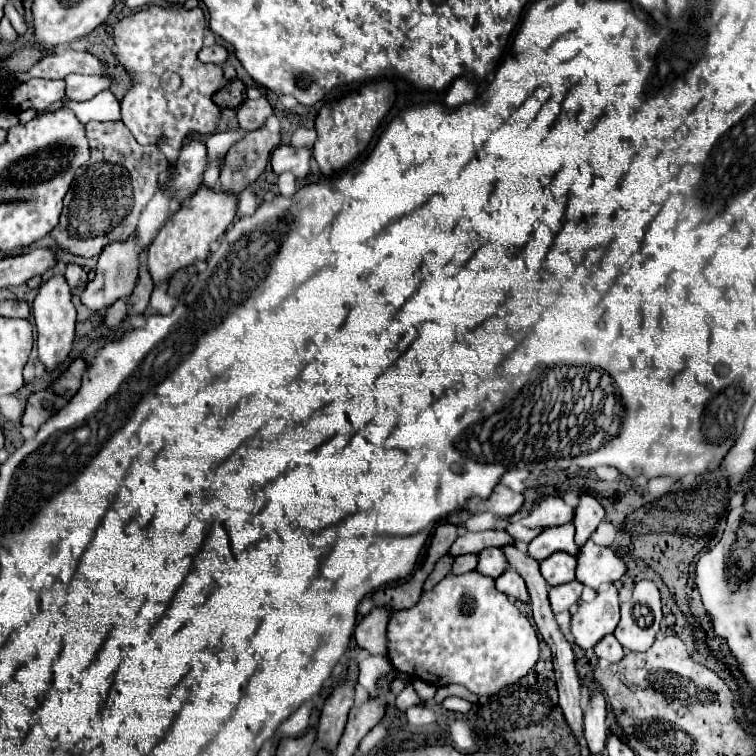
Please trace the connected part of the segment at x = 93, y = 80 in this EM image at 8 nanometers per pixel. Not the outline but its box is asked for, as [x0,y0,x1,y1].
[65,75,113,101]

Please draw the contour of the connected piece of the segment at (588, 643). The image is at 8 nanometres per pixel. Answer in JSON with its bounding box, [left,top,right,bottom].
[571,585,619,649]

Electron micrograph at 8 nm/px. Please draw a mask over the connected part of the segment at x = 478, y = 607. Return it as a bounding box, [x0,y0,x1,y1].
[387,571,539,695]

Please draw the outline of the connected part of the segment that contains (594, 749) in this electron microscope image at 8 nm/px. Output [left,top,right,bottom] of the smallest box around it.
[583,691,609,753]

